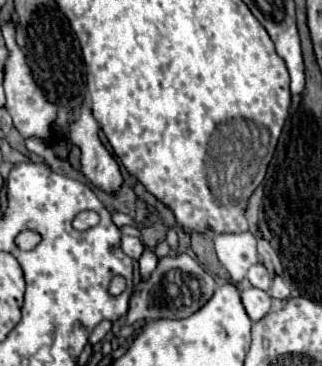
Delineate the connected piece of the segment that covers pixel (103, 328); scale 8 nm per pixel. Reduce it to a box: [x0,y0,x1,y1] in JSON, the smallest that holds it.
[88,320,112,346]

